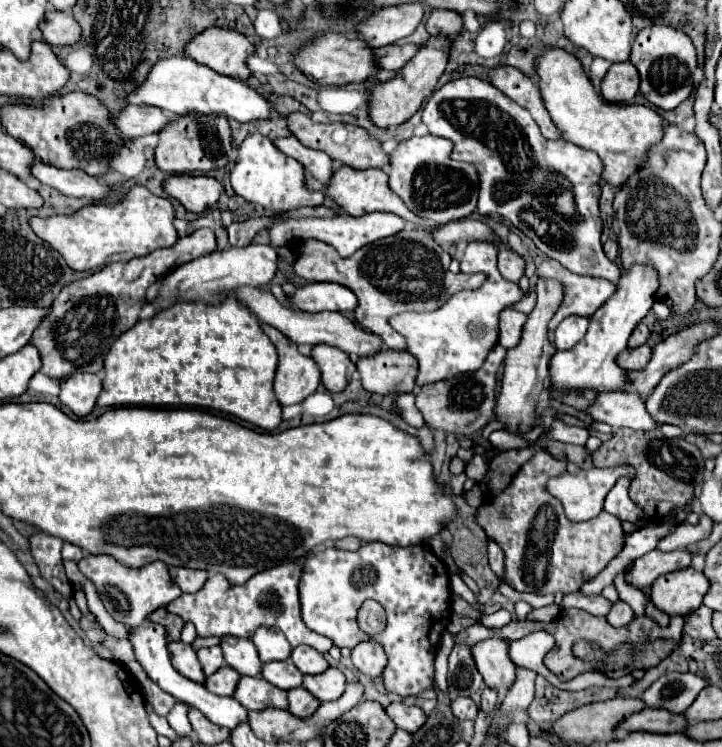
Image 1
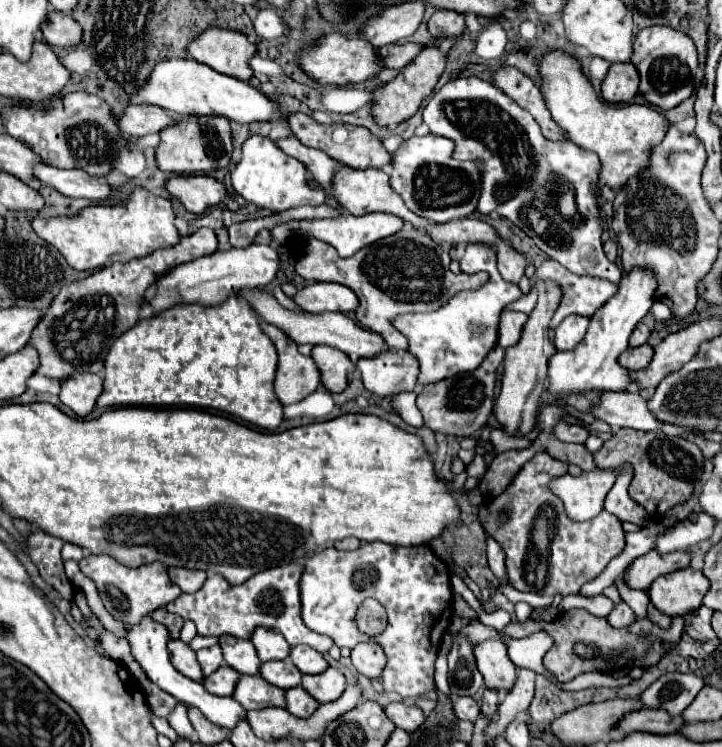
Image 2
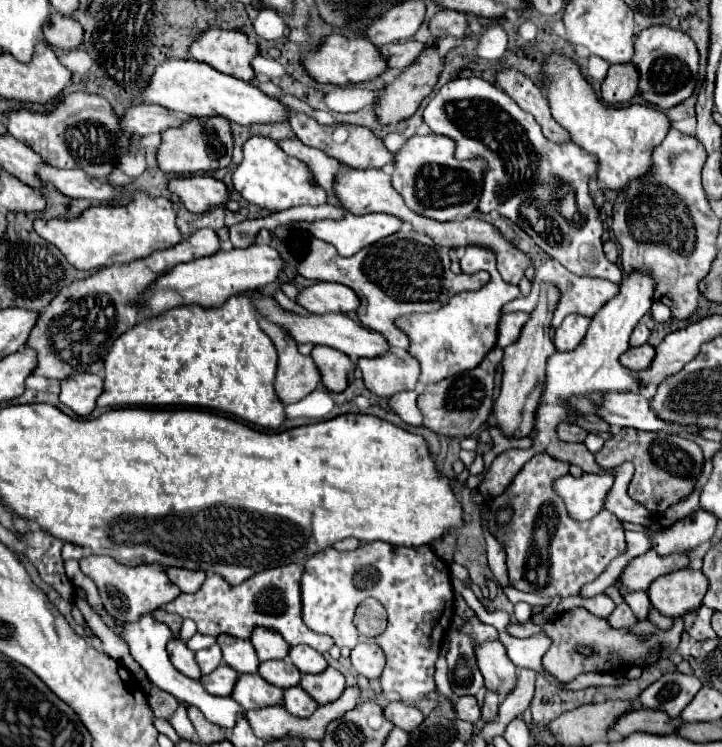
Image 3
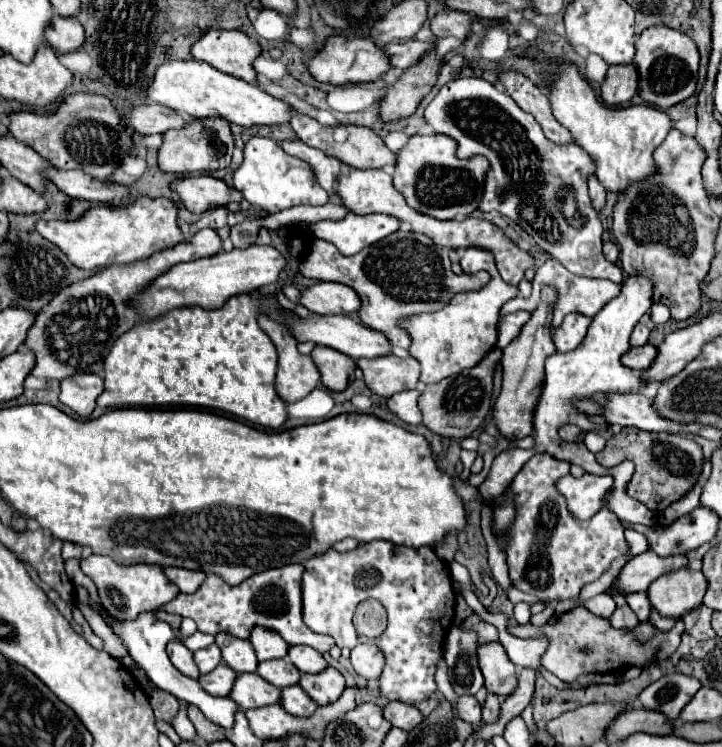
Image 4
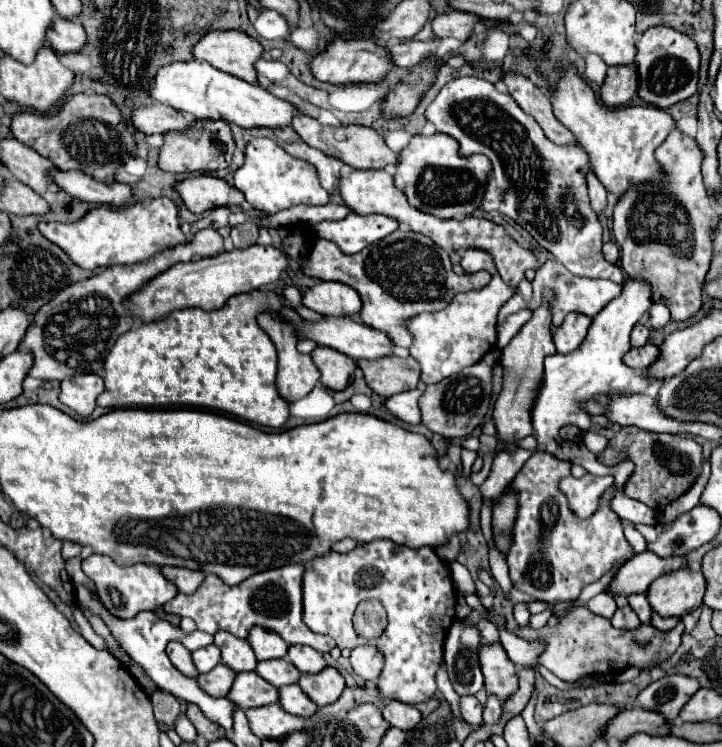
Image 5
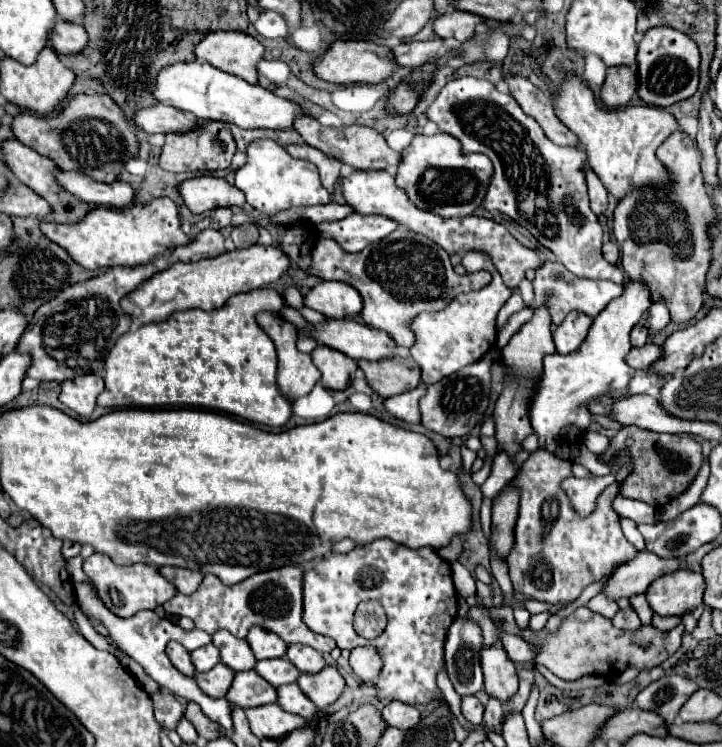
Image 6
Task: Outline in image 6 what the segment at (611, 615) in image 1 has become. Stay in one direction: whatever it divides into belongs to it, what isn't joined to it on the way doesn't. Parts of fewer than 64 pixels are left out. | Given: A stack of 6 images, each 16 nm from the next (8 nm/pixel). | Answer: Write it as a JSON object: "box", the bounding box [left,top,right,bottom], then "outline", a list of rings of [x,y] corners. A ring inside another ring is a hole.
{"box":[612,608,642,630],"outline":[[[624,608],[624,610],[618,610],[616,616],[612,618],[612,624],[620,630],[638,630],[642,626],[640,618],[636,616],[636,612],[632,608]]]}

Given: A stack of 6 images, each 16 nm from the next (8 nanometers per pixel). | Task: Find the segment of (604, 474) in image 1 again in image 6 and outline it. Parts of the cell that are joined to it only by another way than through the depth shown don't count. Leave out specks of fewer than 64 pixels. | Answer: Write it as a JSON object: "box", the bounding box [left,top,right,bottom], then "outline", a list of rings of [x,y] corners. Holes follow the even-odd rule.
{"box":[562,476,614,516],"outline":[[[584,476],[584,478],[566,478],[562,482],[564,492],[568,492],[568,500],[572,504],[572,508],[580,514],[580,516],[588,516],[594,512],[596,508],[596,500],[600,496],[600,492],[604,492],[604,488],[608,488],[614,480],[608,476]]]}

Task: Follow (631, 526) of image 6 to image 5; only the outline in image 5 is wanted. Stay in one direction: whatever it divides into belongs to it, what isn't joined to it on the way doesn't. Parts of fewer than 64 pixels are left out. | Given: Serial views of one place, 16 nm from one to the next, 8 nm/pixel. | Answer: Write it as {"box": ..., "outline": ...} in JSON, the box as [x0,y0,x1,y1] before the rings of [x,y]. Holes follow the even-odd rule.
{"box":[622,522,646,554],"outline":[[[622,522],[622,526],[624,526],[624,534],[626,534],[626,540],[632,544],[632,552],[636,552],[636,554],[640,554],[640,552],[644,552],[646,550],[646,538],[638,532],[638,530],[634,530],[632,528],[632,522]]]}

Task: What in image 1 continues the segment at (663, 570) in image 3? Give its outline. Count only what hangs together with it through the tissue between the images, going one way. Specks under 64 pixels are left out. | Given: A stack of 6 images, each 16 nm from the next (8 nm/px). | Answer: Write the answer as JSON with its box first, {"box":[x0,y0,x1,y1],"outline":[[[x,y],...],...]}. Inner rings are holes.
{"box":[626,550,694,588],"outline":[[[652,550],[646,556],[636,558],[632,570],[626,574],[632,586],[644,588],[650,586],[660,574],[668,574],[680,568],[688,568],[692,562],[694,554],[688,550],[672,550],[672,552],[662,552],[662,550]]]}

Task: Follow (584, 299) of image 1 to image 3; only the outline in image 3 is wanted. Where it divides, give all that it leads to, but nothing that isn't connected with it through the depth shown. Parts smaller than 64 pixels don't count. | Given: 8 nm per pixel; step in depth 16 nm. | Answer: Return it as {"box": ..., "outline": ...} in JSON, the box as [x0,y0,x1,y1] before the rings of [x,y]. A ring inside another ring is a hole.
{"box":[504,260,618,328],"outline":[[[544,260],[535,270],[535,278],[532,284],[530,296],[522,296],[514,302],[510,302],[508,306],[504,306],[504,312],[512,312],[512,310],[524,310],[524,312],[532,312],[532,308],[537,306],[539,300],[540,283],[554,282],[558,284],[562,298],[558,302],[558,308],[554,312],[552,318],[552,328],[556,328],[568,314],[582,314],[582,316],[594,316],[610,298],[614,298],[618,294],[618,284],[612,284],[610,280],[600,280],[600,278],[586,278],[586,276],[576,276],[570,270],[566,270],[564,266],[560,266],[556,260]]]}

